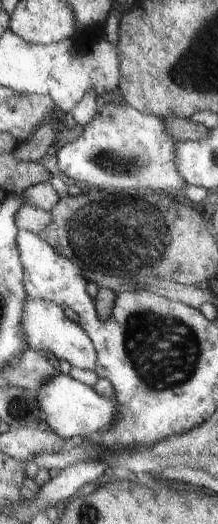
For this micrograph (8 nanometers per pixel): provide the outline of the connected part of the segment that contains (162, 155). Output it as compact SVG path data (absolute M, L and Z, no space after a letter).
M101 102L99 114L85 126L83 134L57 152L57 164L59 170L67 176L67 182L79 184L83 188L115 192L131 188L153 188L179 194L187 182L179 178L173 162L175 144L177 140L167 134L163 118L141 114L125 102L123 106Z

